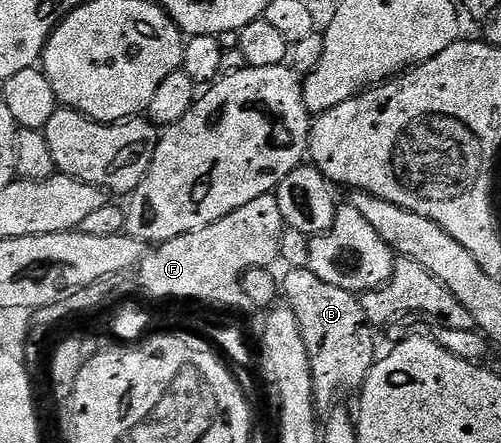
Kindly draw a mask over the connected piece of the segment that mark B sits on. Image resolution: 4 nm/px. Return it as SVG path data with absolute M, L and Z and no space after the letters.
M308 268L287 269L284 274L281 293L287 296L285 304L297 315L301 339L305 339L305 351L309 351L315 404L327 411L340 404L342 393L354 394L362 390L363 380L377 360L373 329L363 310L363 302L356 294L333 287L333 283L325 283L325 279L317 279Z

